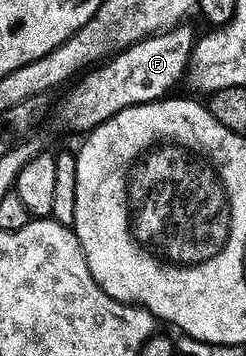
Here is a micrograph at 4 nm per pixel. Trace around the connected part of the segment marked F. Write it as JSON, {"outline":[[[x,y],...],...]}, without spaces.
{"outline":[[[183,24],[154,38],[145,38],[87,73],[77,83],[79,86],[63,100],[58,110],[59,120],[81,136],[86,136],[128,108],[171,97],[177,91],[174,89],[187,77],[190,58],[194,55],[196,34],[188,27]]]}

